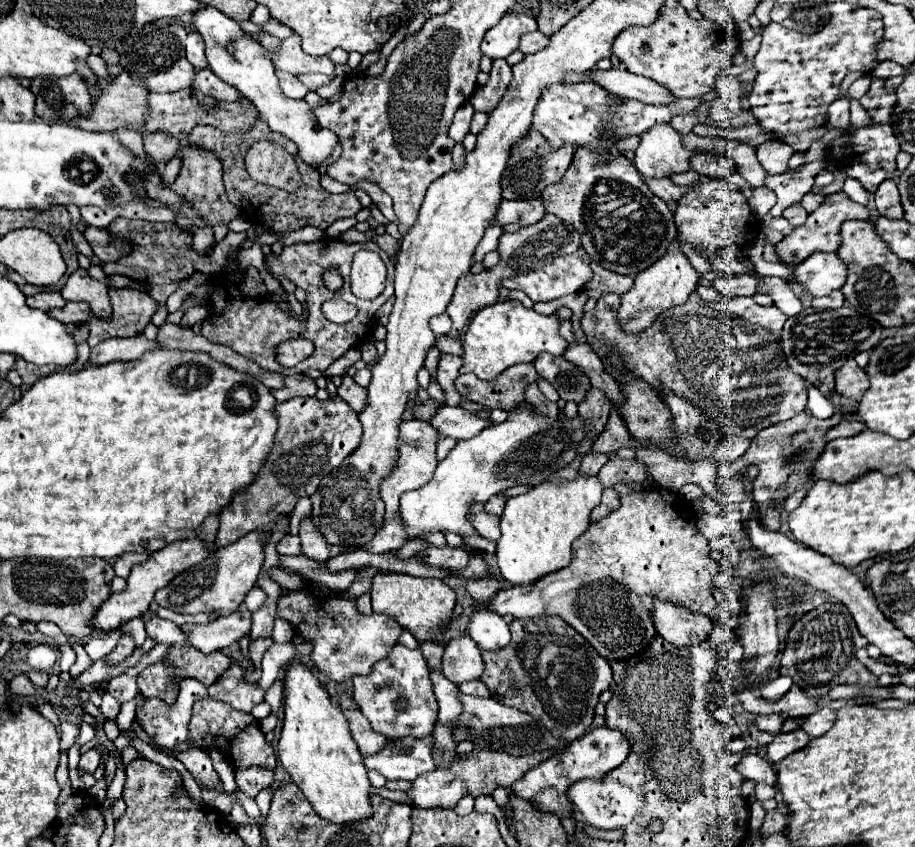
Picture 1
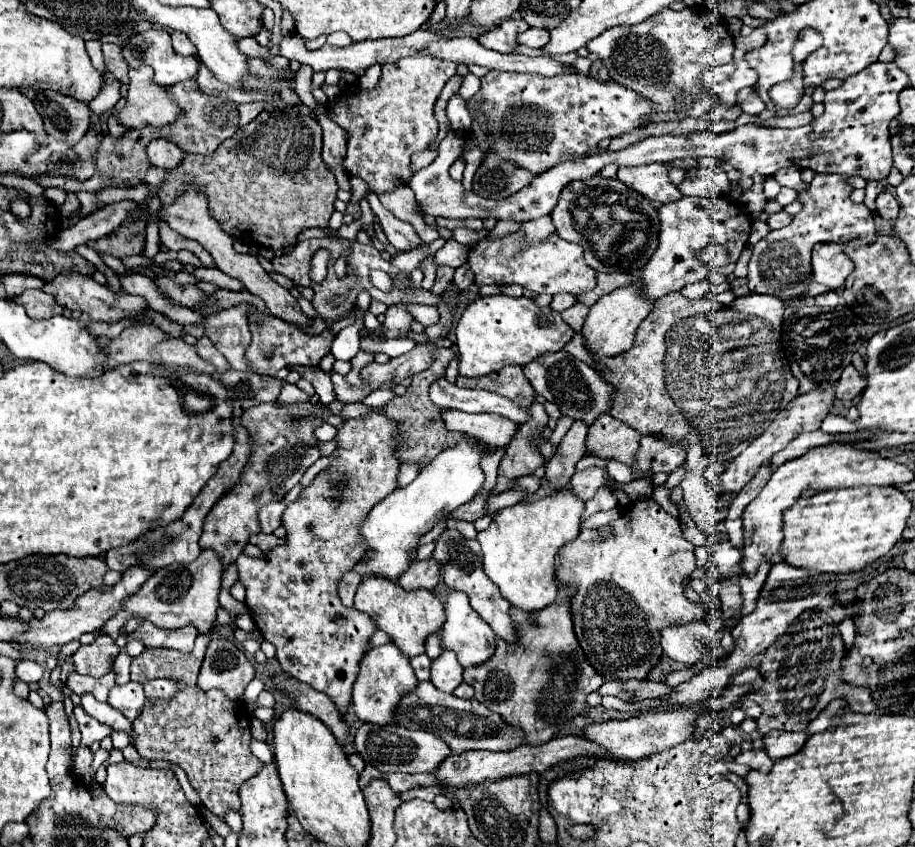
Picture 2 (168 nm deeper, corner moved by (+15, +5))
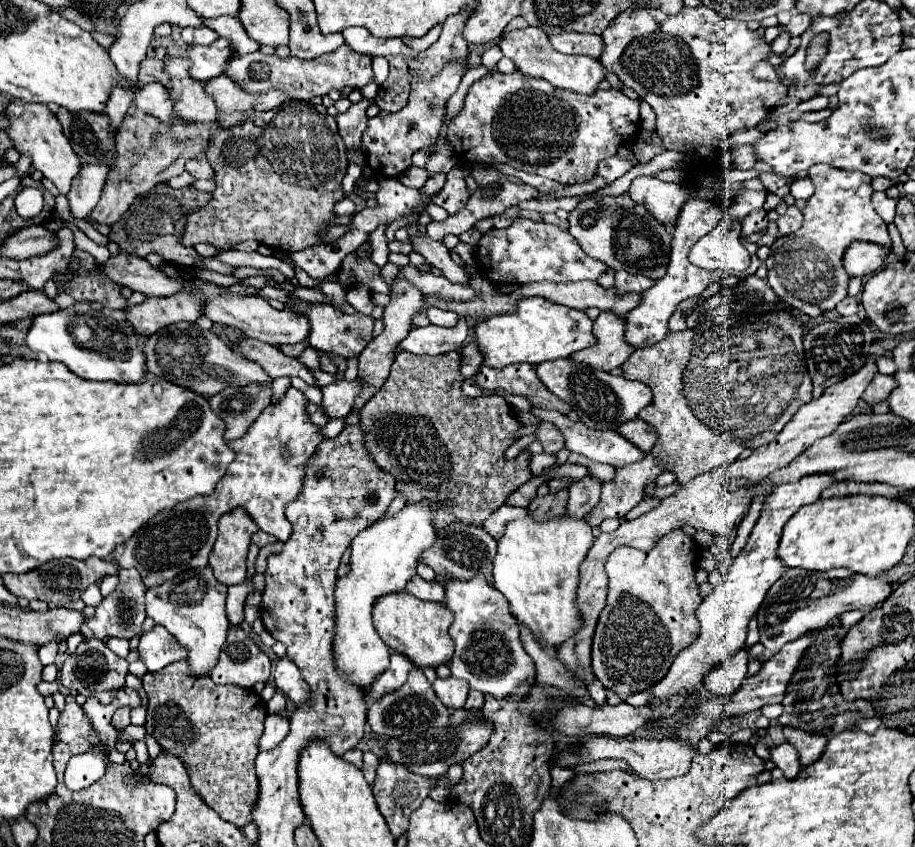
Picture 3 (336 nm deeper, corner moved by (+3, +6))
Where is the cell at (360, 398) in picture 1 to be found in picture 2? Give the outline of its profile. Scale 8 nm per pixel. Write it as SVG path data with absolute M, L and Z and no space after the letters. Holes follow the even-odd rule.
M289 367L291 371L299 371L301 377L305 377L313 387L315 387L315 393L319 395L321 403L329 405L331 401L335 401L335 393L333 393L333 383L331 383L331 377L329 373L317 369L317 367Z

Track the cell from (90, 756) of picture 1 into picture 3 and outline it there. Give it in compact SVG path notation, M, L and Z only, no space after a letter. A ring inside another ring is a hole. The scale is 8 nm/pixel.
M119 708L115 714L113 714L113 728L115 730L123 730L129 726L129 708Z

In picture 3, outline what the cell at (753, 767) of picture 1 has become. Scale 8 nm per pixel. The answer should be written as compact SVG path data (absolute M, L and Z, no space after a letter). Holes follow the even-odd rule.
M783 742L781 746L773 748L771 750L771 762L783 770L785 778L795 778L801 770L801 764L799 764L799 756L795 752L795 748L787 742Z

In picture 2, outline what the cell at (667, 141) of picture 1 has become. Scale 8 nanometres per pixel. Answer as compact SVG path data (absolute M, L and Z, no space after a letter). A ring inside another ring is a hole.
M653 163L645 167L619 167L617 179L639 195L659 205L681 199L681 191L667 177L667 165Z

